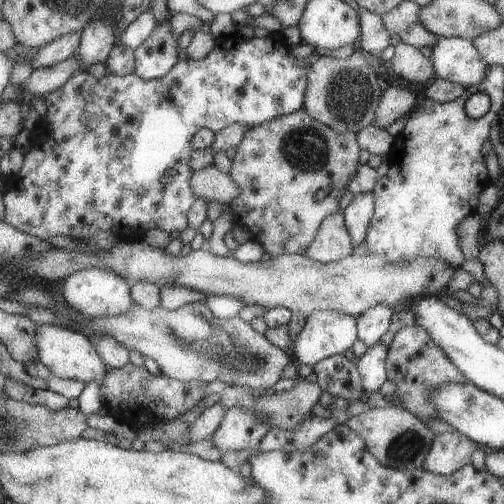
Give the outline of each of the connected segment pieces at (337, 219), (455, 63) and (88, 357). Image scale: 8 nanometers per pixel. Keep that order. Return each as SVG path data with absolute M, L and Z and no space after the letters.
M334 212L320 226L313 244L306 251L312 260L329 263L345 259L354 252L353 238L343 212Z
M439 37L432 47L433 74L466 87L480 84L489 72L489 65L482 60L473 39Z
M42 323L38 326L38 348L40 359L57 377L70 380L84 380L87 383L94 380L104 380L111 368L106 360L100 357L96 344L88 338L87 334L70 330L60 325Z

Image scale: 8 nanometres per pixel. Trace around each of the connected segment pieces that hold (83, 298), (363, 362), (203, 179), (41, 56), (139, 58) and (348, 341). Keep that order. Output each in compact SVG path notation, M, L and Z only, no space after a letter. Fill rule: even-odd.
M89 268L82 272L76 272L63 282L62 294L65 300L76 310L80 310L88 317L100 318L103 316L118 316L128 314L132 306L130 296L131 280L126 280L125 276L114 272L114 270L102 270L102 268Z
M378 340L376 344L368 347L365 354L358 360L358 368L365 392L370 396L378 392L386 379L386 357L389 355L389 346Z
M214 165L194 171L191 186L197 198L214 200L220 204L231 204L240 192L238 184L229 174L220 172Z
M72 32L68 36L57 38L53 43L42 47L38 52L38 56L34 56L33 68L40 69L44 68L44 66L56 66L56 64L68 60L80 50L82 39L83 32Z
M173 12L162 22L156 22L152 34L135 49L134 74L148 79L163 78L178 59L178 36L170 28ZM160 23L160 25L157 25Z
M316 311L309 314L302 332L292 342L296 363L310 369L322 359L340 355L356 342L356 318L336 311Z

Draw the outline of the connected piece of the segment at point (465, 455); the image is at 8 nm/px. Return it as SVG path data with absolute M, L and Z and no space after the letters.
M457 431L439 434L433 440L423 468L438 475L454 474L466 464L473 463L472 454L478 447L481 446Z

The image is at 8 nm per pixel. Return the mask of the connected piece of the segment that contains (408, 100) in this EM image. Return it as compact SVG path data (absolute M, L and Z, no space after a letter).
M391 83L382 95L381 106L378 107L378 120L375 120L374 125L381 129L388 128L398 118L411 114L412 106L414 106L412 90L404 86L396 87Z

